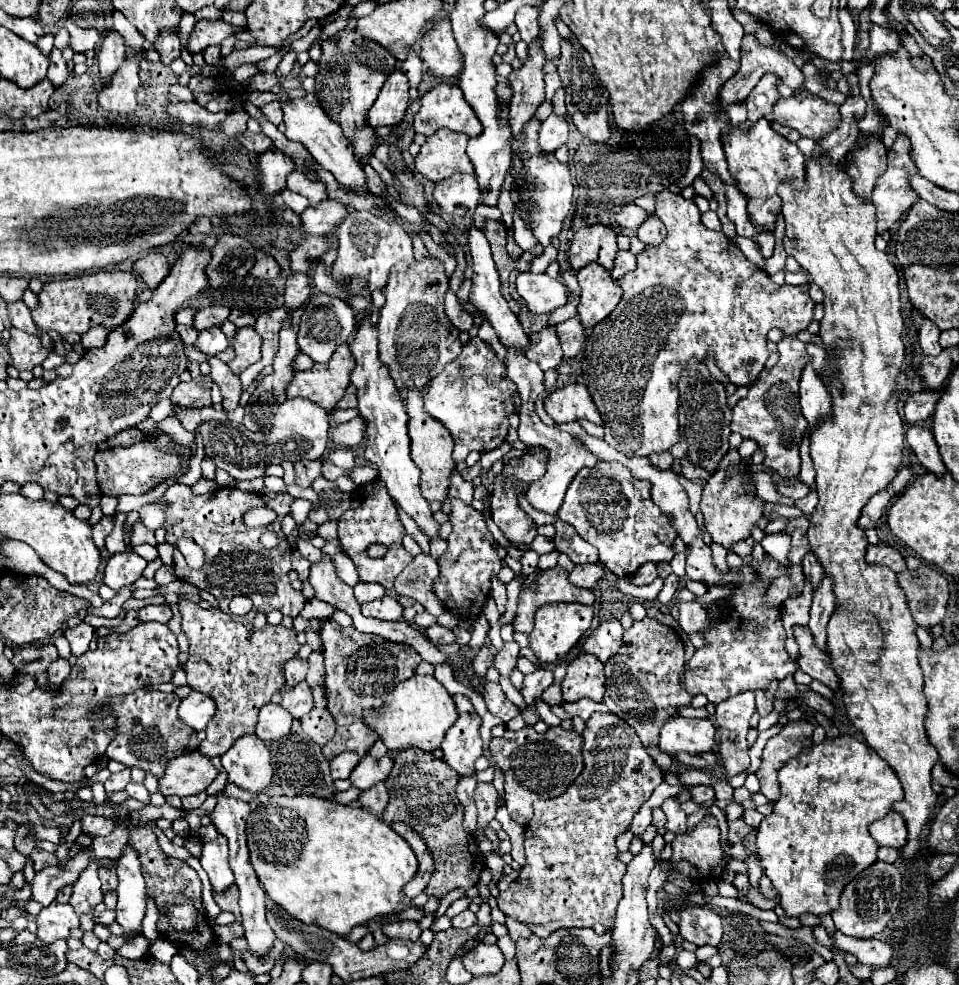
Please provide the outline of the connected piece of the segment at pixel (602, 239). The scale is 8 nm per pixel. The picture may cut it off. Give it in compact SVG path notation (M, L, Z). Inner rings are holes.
M604 225L582 227L574 233L568 263L574 271L580 271L588 263L600 263L606 271L612 271L616 257L616 231Z

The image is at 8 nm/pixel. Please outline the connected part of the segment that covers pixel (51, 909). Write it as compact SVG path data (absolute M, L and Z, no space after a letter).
M50 903L40 911L36 917L36 935L44 943L54 943L56 939L68 939L70 929L78 927L78 915L74 913L72 905Z

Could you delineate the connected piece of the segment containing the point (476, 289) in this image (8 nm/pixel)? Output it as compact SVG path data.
M470 229L470 255L472 255L472 261L474 261L474 275L472 275L472 289L470 289L470 303L474 305L474 309L478 313L482 313L488 323L494 327L500 343L506 347L506 349L516 349L516 351L524 351L528 345L530 345L530 339L528 335L524 333L518 317L510 311L506 299L502 297L500 293L500 277L498 277L498 271L494 267L494 259L492 259L492 253L490 253L490 245L488 245L488 239L484 237L482 231L478 229Z

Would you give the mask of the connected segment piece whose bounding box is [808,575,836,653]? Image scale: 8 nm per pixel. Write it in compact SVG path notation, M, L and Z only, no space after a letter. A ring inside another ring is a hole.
M824 575L820 589L814 593L812 607L810 607L810 621L808 621L808 629L816 641L816 647L822 649L824 653L828 651L826 625L828 625L828 619L834 611L834 603L836 603L836 597L832 593L832 579L828 575Z

